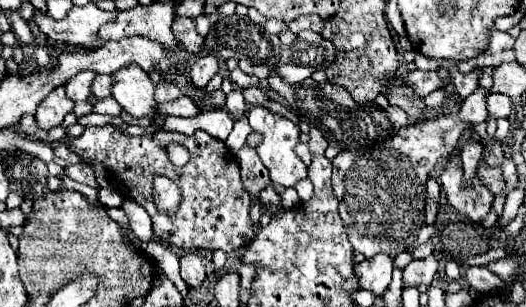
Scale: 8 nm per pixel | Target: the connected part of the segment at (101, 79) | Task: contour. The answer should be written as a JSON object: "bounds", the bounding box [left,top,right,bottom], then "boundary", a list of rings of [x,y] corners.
{"bounds":[91,75,111,99],"boundary":[[[95,75],[93,83],[91,83],[91,95],[95,99],[105,99],[111,93],[111,75]]]}

